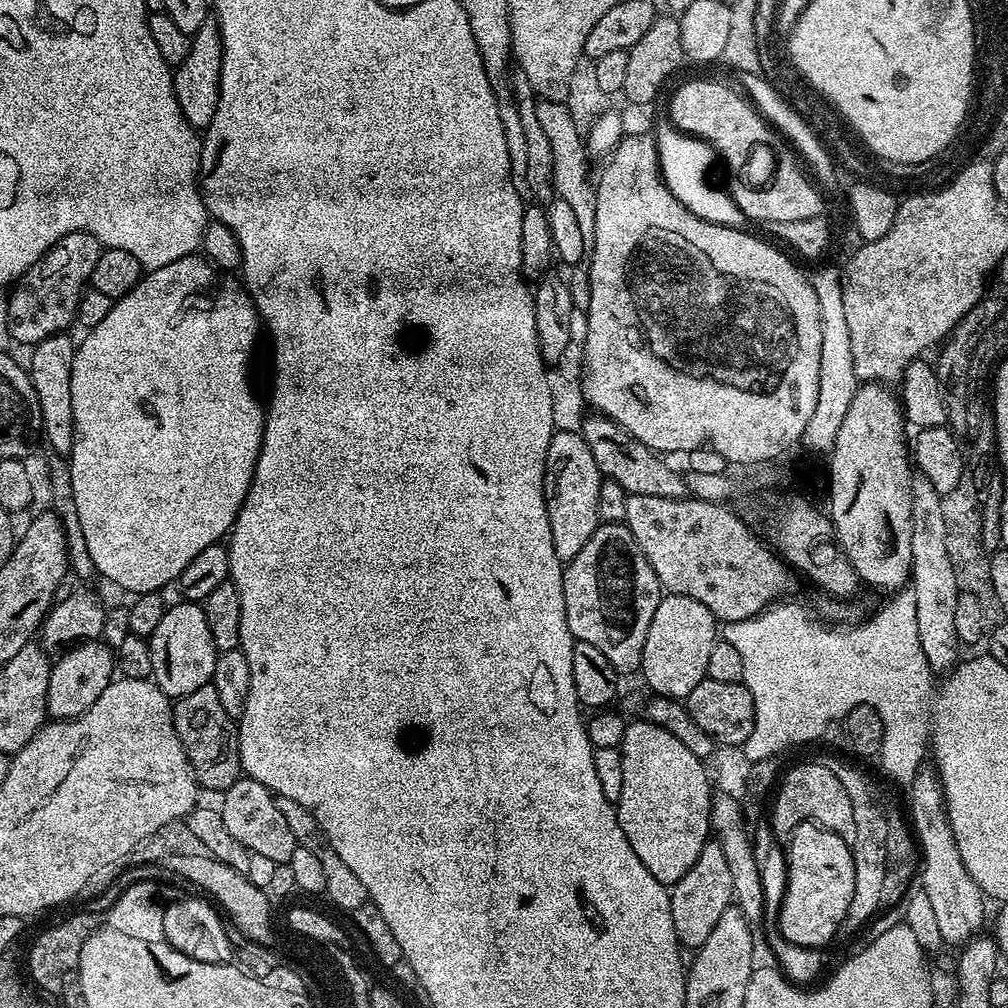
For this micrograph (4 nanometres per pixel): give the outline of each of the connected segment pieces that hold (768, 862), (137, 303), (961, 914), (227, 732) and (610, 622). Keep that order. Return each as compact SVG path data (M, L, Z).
M764 819L760 821L755 830L752 830L752 852L756 860L756 868L761 876L763 886L764 918L762 929L769 948L772 950L777 967L788 977L789 981L799 984L810 984L820 972L824 960L821 949L798 946L797 943L790 942L789 939L781 934L779 917L780 908L784 903L785 890L788 885L787 853L780 844L779 837L774 835L771 823Z
M200 254L178 258L178 262L170 262L170 266L153 268L140 279L134 290L130 290L130 294L113 303L110 314L106 314L98 326L87 329L85 336L88 337L79 341L76 357L72 359L70 402L74 402L74 442L68 469L74 490L74 506L78 506L78 522L82 522L82 534L86 534L86 546L90 546L90 558L94 558L97 573L131 594L163 589L163 584L171 580L173 583L186 565L206 550L206 546L221 543L231 533L232 524L252 485L264 437L266 412L261 401L259 404L252 397L248 363L256 348L256 335L259 332L261 335L262 321L256 315L252 297L232 279Z
M917 771L916 777L910 781L912 788L912 814L910 824L922 853L922 867L918 872L918 880L924 883L922 895L928 900L934 921L934 932L948 944L963 945L981 931L984 924L984 891L977 886L974 878L970 878L970 870L962 862L962 854L958 854L958 846L954 842L952 827L948 821L948 809L944 807L944 788L940 784L939 775L935 771Z
M209 682L194 690L194 694L179 697L172 706L172 721L201 789L213 788L216 794L220 794L235 780L241 779L238 724L229 718L226 710L222 710L218 690L213 684Z
M623 522L618 524L601 523L600 527L594 530L594 534L590 534L590 542L586 542L586 546L582 546L582 550L578 550L578 554L574 554L574 558L567 561L564 568L566 622L568 623L568 629L570 630L573 641L581 640L582 642L590 642L590 646L595 646L601 654L606 654L606 658L610 661L610 666L614 666L617 673L620 674L625 674L624 672L634 672L634 674L640 672L642 646L646 646L646 630L650 630L650 622L654 618L654 610L658 610L658 602L661 595L662 589L658 578L654 574L654 570L650 566L650 562L646 562L646 558L638 546L638 542L634 542L634 534L630 534L628 525Z

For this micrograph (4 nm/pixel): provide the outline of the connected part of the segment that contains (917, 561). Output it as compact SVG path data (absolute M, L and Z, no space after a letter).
M919 474L912 478L912 501L910 510L912 511L912 537L910 546L912 547L912 575L910 577L910 591L914 598L916 607L916 633L920 648L924 652L924 657L933 673L944 674L956 667L958 657L956 651L962 648L961 640L954 628L954 610L958 603L958 598L962 591L962 585L958 581L958 573L949 568L953 558L953 553L948 552L948 528L944 525L944 500L945 497L934 486L930 486L930 478Z

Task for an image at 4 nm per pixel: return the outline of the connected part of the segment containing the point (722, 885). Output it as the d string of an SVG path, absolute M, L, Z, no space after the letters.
M717 842L705 844L702 854L698 854L698 862L682 874L682 878L670 888L670 914L674 918L674 930L681 945L685 949L695 950L710 938L718 918L722 918L722 910L733 907L733 893L729 865Z

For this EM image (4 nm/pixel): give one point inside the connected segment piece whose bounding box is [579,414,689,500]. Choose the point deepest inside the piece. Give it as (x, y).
(639, 469)

